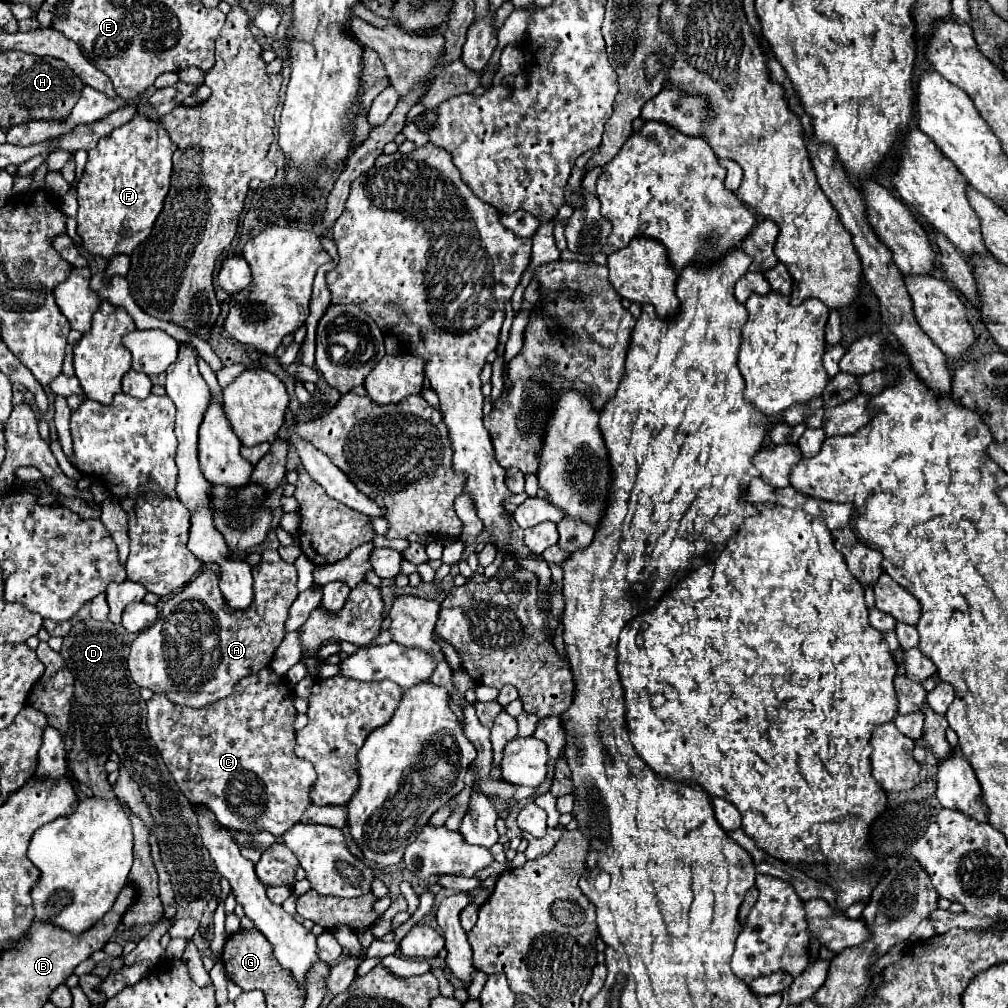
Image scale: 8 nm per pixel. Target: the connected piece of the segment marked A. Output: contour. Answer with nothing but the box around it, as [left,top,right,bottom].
[127,548,299,708]

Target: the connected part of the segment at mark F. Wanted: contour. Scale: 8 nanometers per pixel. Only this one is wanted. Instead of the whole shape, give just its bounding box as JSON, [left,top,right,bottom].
[77,114,177,258]

